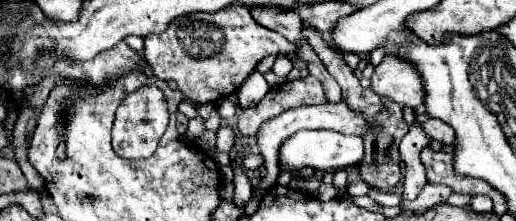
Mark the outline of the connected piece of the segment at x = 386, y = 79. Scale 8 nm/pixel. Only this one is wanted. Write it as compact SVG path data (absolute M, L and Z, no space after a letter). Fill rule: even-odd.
M385 55L375 67L371 77L371 89L377 95L385 95L399 105L419 107L425 103L425 87L419 71L407 59Z

